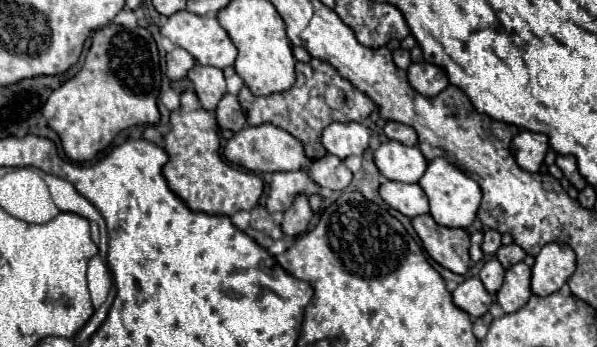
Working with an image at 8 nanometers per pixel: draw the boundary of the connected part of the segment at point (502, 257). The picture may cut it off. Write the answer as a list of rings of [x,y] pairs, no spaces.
[[[516,243],[502,245],[502,247],[496,251],[496,259],[504,265],[504,269],[508,269],[508,267],[512,267],[512,265],[520,263],[524,257],[526,257],[524,249],[522,249],[522,247],[518,247]]]

